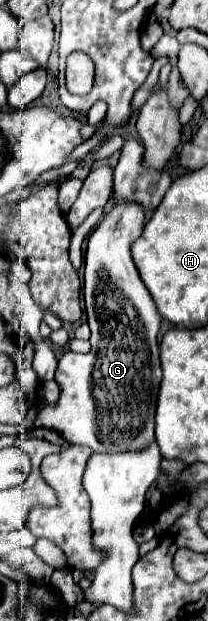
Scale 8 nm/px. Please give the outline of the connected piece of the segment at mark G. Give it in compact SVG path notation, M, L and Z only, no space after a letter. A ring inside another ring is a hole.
M111 202L103 220L91 230L85 254L85 306L91 328L91 352L65 352L59 360L55 382L61 388L59 402L45 406L37 416L35 426L57 430L69 444L89 446L93 452L125 452L145 448L155 440L155 404L161 384L159 344L157 332L161 316L155 312L155 302L139 280L137 268L131 260L131 242L137 240L145 226L145 208L139 202Z

